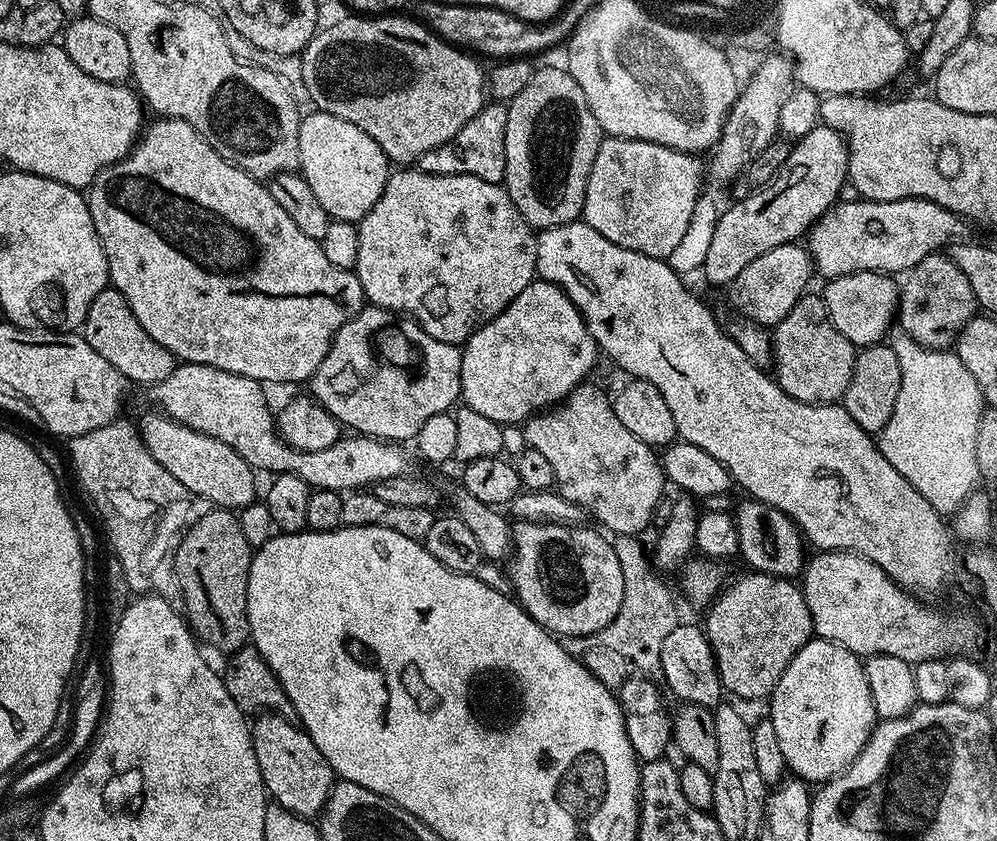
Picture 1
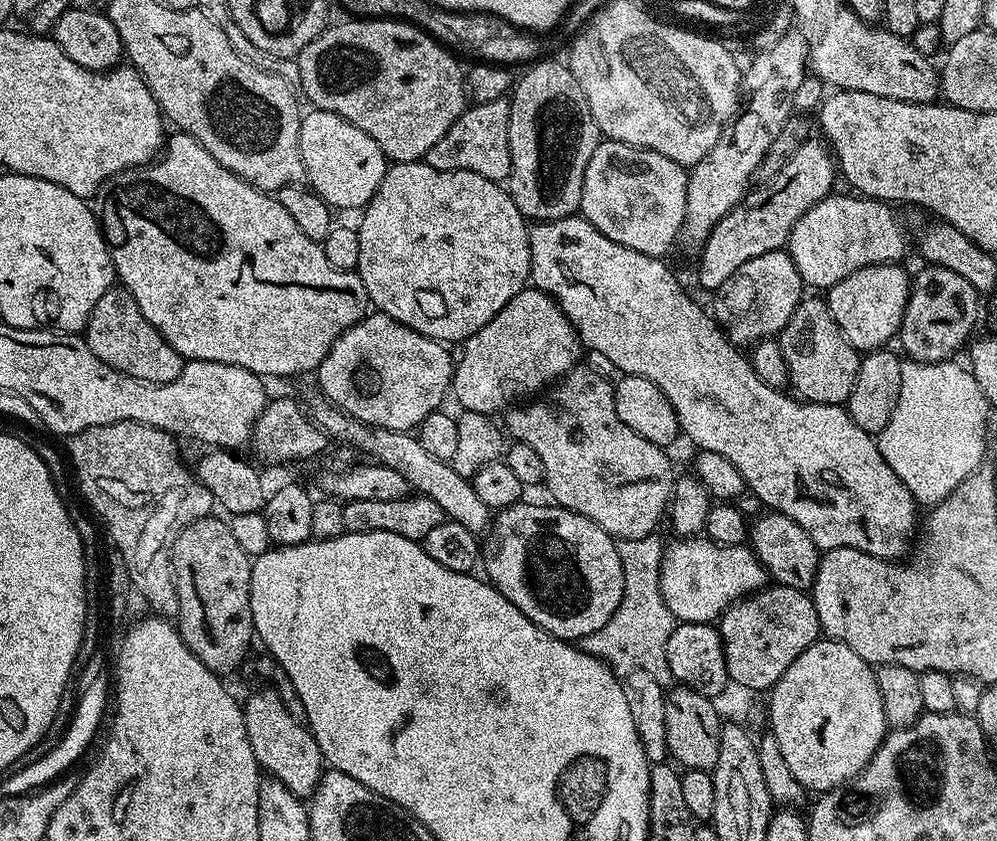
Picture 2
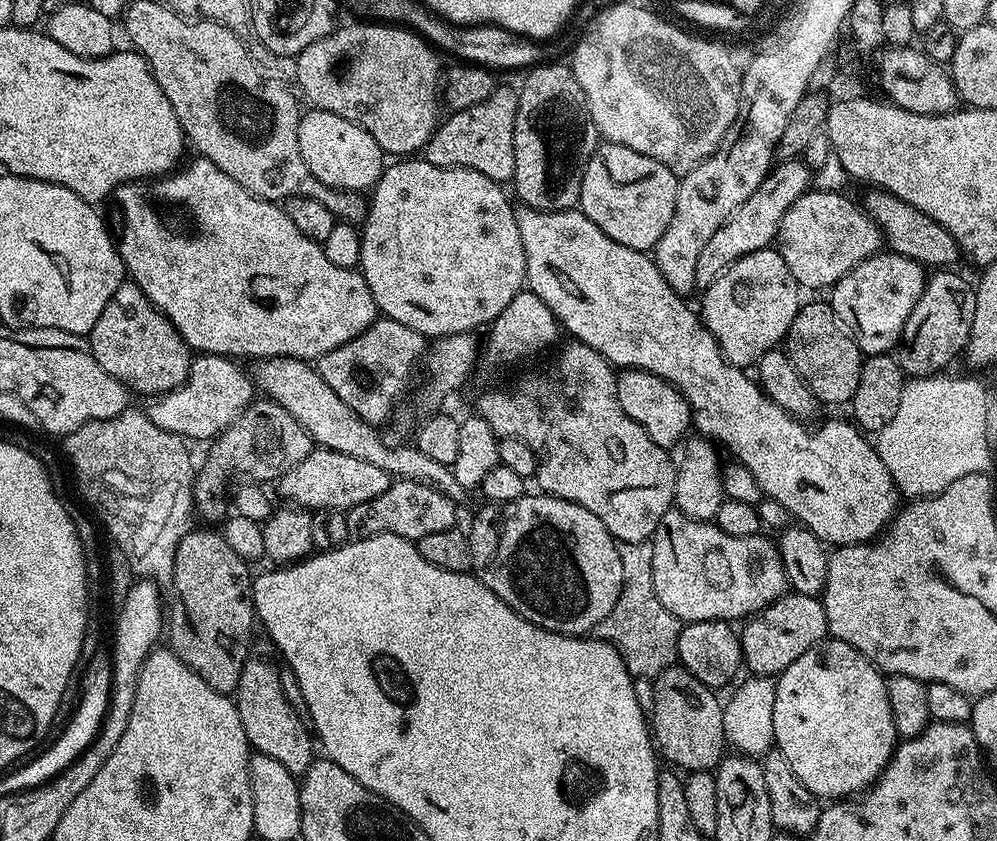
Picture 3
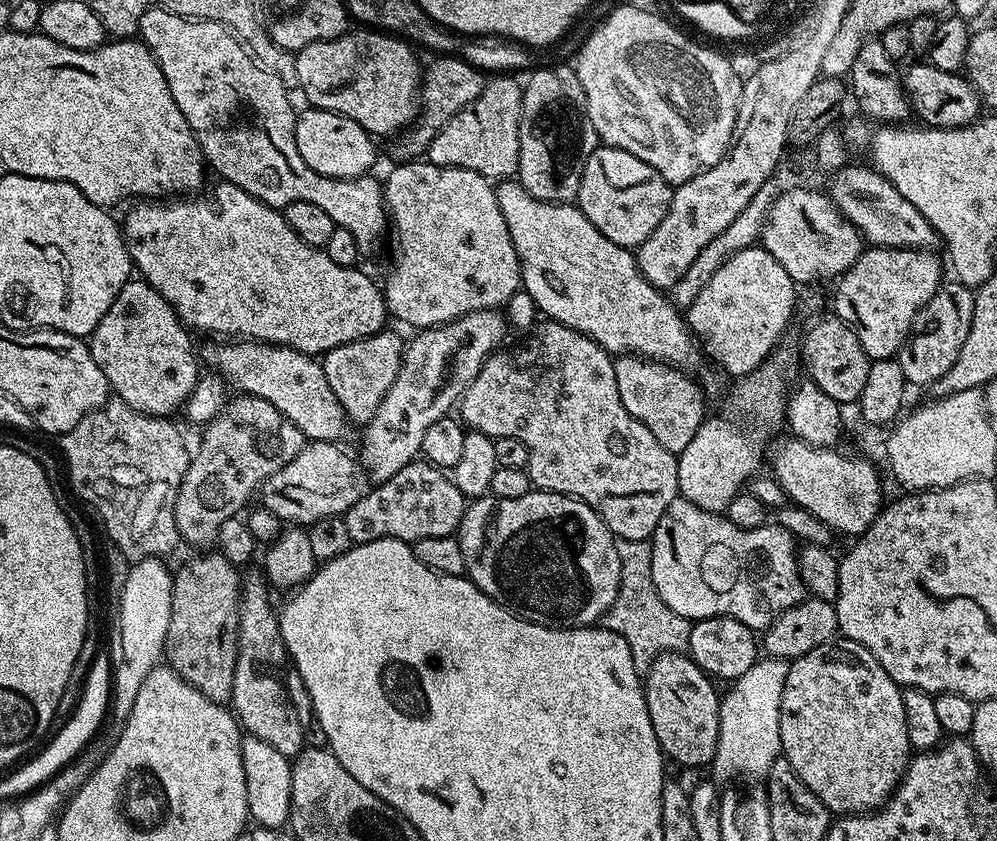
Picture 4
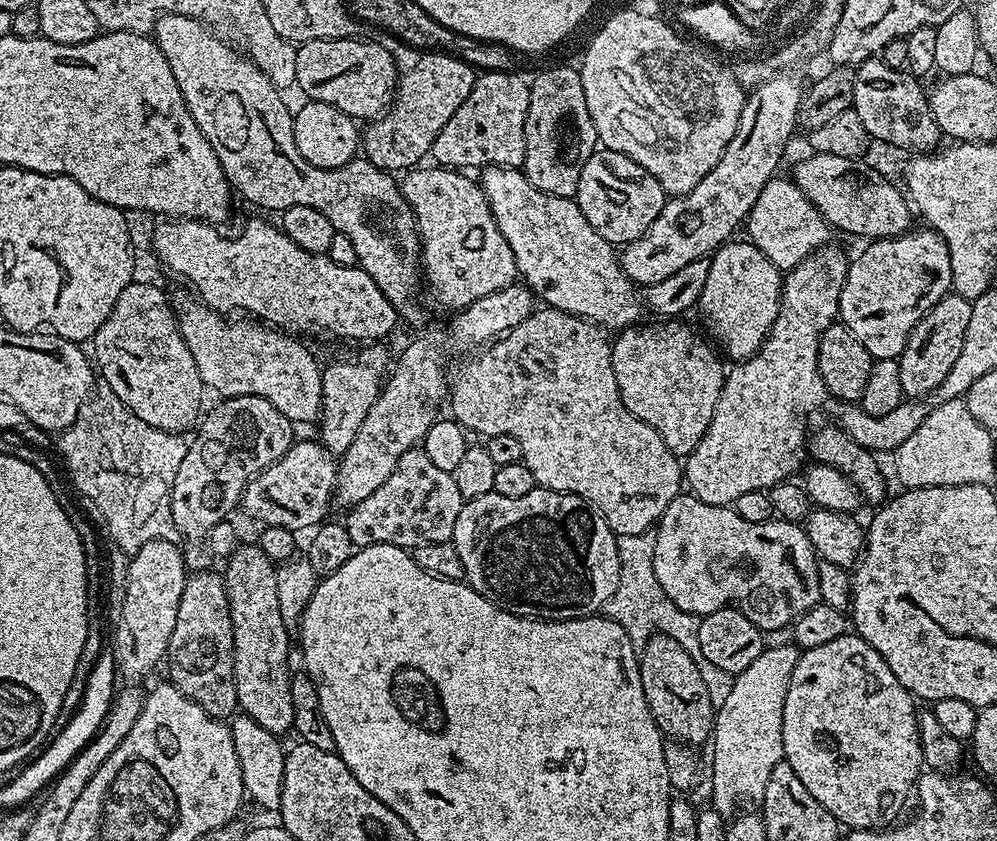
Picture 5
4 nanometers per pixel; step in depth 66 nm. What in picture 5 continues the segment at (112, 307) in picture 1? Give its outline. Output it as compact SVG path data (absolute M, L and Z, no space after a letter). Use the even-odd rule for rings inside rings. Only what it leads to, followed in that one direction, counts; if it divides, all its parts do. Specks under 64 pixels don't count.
M139 282L128 284L126 290L118 294L118 302L114 302L110 318L106 318L106 322L102 322L102 326L96 331L95 344L94 364L99 375L100 372L104 375L101 376L103 383L108 384L110 390L118 394L121 402L131 412L138 414L142 422L146 422L146 426L154 426L163 432L184 434L188 427L191 429L201 419L200 403L204 400L206 389L198 374L198 366L194 366L194 357L176 325L173 301L168 301L167 294L158 285Z

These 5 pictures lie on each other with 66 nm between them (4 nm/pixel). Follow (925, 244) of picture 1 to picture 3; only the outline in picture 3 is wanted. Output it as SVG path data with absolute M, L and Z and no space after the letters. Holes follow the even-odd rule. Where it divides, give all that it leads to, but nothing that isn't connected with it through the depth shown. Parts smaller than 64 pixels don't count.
M806 191L782 218L775 243L801 289L831 289L863 260L881 251L880 227L857 201L844 196L843 191Z

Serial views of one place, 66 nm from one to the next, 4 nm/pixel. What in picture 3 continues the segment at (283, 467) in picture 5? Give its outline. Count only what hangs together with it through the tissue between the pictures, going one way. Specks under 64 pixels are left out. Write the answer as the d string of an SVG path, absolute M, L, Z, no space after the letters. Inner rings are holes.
M313 447L312 453L298 466L294 466L278 481L280 492L285 501L301 508L319 510L321 508L335 508L347 510L358 506L362 502L370 502L378 498L378 494L386 494L386 490L394 483L394 478L386 470L362 462L362 458L350 458L350 454L331 452L329 448Z

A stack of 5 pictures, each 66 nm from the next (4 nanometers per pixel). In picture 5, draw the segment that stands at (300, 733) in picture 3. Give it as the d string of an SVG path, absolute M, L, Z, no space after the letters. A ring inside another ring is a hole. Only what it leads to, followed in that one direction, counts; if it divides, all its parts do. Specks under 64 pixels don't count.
M255 543L237 547L226 564L228 569L223 569L222 575L234 626L234 682L239 711L254 718L262 730L291 733L294 702L290 694L292 676L288 672L290 629L282 622L282 610L278 610L276 564Z

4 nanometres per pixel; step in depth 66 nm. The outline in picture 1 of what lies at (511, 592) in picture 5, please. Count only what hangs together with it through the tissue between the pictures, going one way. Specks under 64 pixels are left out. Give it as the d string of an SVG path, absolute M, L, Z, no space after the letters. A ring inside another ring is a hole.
M522 520L512 529L512 554L507 565L512 575L511 591L530 618L557 637L601 632L614 622L614 614L618 614L618 606L622 606L622 566L618 566L612 540L603 531L588 527Z

